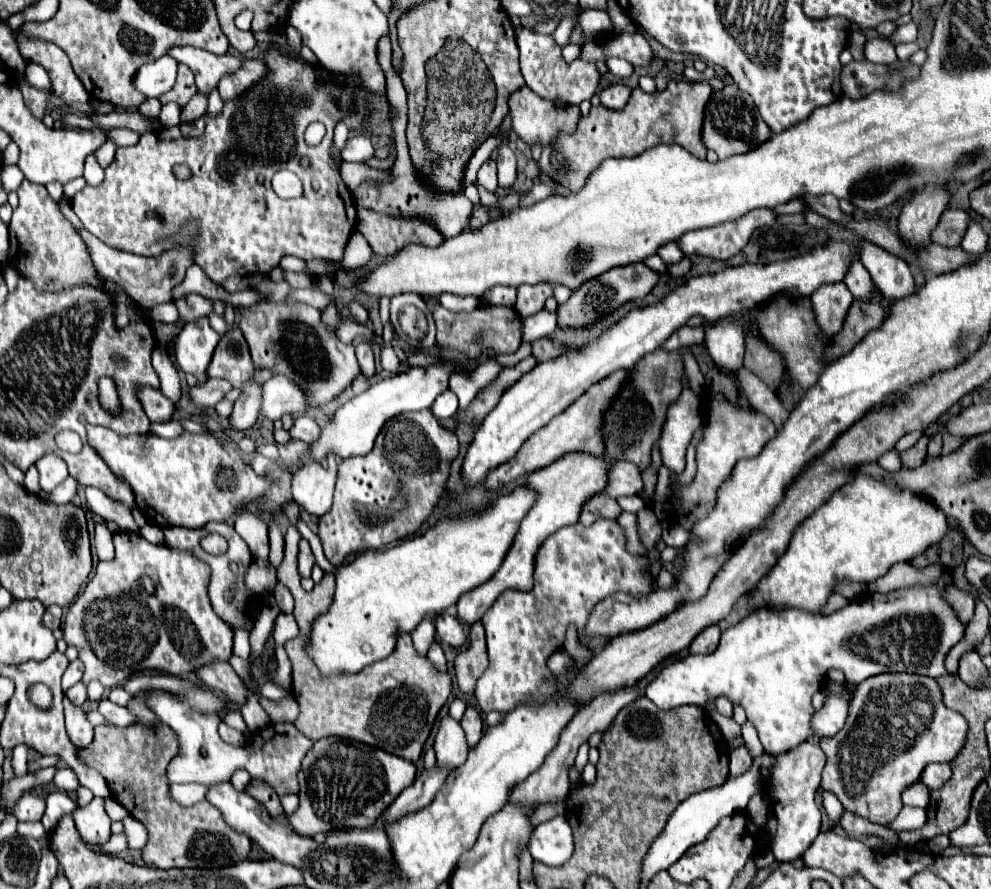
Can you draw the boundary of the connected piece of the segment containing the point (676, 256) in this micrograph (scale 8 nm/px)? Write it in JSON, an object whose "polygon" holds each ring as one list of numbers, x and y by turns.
{"polygon":[[666,242,664,246,660,246,660,250,656,252,666,264,676,264,682,260,682,254,680,254,680,248,676,242]]}

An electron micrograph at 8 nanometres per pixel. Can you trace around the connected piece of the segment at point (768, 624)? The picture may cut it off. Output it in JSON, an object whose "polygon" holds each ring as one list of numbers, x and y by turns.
{"polygon":[[944,572,940,576,940,580,936,584,914,584,914,586,908,586,908,588,898,588,898,590,892,590,888,594,870,594,866,598,860,598,860,600,852,600,848,606,828,614,828,616,812,616,804,610,796,610,796,608,786,608,786,610,770,610,770,608,760,608,752,614,748,614,746,618,742,618,736,626,730,626,726,632,722,632,722,638,720,638,720,646,714,654,706,654,706,656,688,656,684,660,676,660,674,664,666,666,646,688,644,696,648,696,658,708,662,710,670,710,670,708,676,708,676,706,684,706,684,704,698,704,698,706,704,706,708,700,714,700,718,698,720,694,728,696,732,704,740,704,744,710,746,710,746,716,748,720,756,726,758,730,758,736,760,736,760,742,764,746,766,752,770,754,782,754,784,750,792,750,794,746,798,746,800,742,804,742,810,734,812,734,812,728,810,728,810,720,814,716,814,708,812,708,812,696,820,690,820,684,826,676,826,670,830,668,840,668,844,674,846,674,846,680,848,682,862,682,870,676,876,676,876,674,882,674,882,672,908,672,908,674,920,674,920,676,930,676,930,678,938,678,938,676,944,676,944,656,948,654,948,650,960,642,960,638,964,636,964,630,966,626,956,618,956,612,952,610,952,606,948,606,948,602,944,602,944,586,950,586,952,584,952,576,950,572]]}

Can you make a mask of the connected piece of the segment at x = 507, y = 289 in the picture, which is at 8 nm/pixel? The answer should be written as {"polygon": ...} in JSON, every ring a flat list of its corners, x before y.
{"polygon":[[494,286,484,292,482,296,486,306,508,306,514,308,516,304,516,288,512,286]]}

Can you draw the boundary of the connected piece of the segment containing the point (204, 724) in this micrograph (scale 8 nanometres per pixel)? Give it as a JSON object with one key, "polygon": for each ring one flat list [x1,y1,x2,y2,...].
{"polygon":[[148,690,144,702,148,702,150,710,160,718,160,722,168,724,180,738,180,754,168,766,168,780,172,784,198,782,210,786,216,782,226,782,234,770,246,768,252,778,260,778,272,784,278,796,298,792,296,774,300,770,304,754,312,748,314,742,304,738,304,734,296,730,294,724,270,724,262,732,254,734,254,742,250,748,230,746,218,736,218,716,192,710,184,696,174,696,166,690]]}

